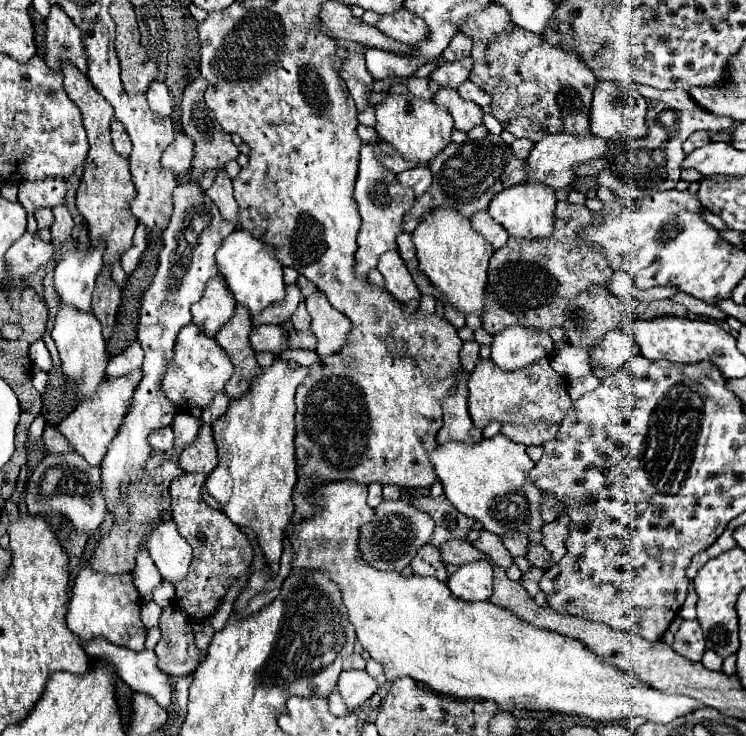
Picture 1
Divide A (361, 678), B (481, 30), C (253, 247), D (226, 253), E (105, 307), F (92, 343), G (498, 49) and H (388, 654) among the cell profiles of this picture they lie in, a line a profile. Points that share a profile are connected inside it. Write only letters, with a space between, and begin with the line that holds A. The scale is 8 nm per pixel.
A
B
C D
E
F
G
H

